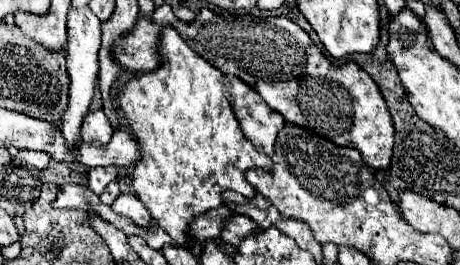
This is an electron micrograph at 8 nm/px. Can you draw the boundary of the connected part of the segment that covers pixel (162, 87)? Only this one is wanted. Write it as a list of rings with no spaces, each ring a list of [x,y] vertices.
[[[165,27],[159,35],[161,65],[155,71],[131,77],[117,97],[117,107],[123,111],[133,135],[141,145],[141,157],[133,169],[133,187],[141,203],[149,209],[153,221],[177,243],[187,243],[189,221],[207,209],[219,207],[225,189],[237,191],[245,197],[255,197],[255,189],[247,183],[245,171],[251,167],[273,167],[271,157],[259,153],[253,143],[243,135],[231,103],[229,79],[199,57],[173,27]]]

